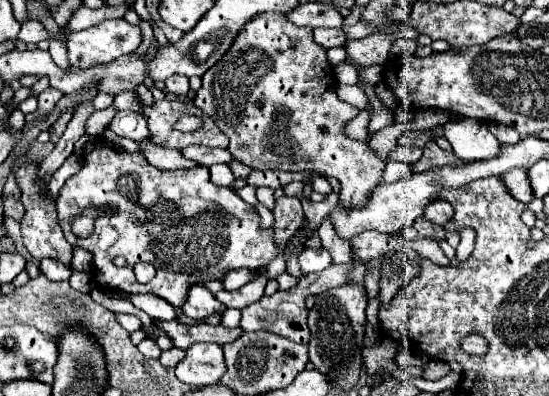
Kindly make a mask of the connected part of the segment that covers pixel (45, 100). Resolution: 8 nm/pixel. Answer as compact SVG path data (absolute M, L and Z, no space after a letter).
M46 88L40 96L38 96L38 110L36 112L30 112L26 114L26 124L32 124L36 122L38 118L44 118L44 116L50 116L56 102L62 98L62 94L58 94L54 88Z

